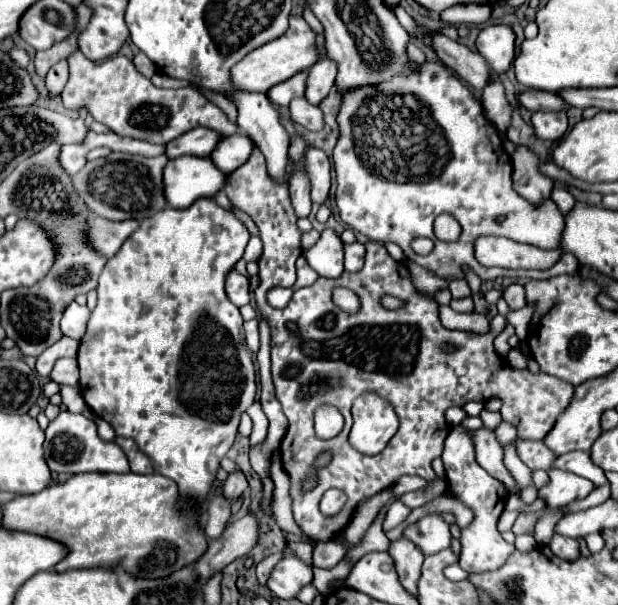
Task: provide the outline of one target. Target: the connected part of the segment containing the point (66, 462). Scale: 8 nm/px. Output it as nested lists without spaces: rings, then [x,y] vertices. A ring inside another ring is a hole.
[[[61,412],[45,430],[45,462],[51,472],[65,472],[65,474],[79,474],[79,472],[129,472],[129,462],[123,450],[113,444],[105,442],[97,434],[97,424],[81,414]]]

